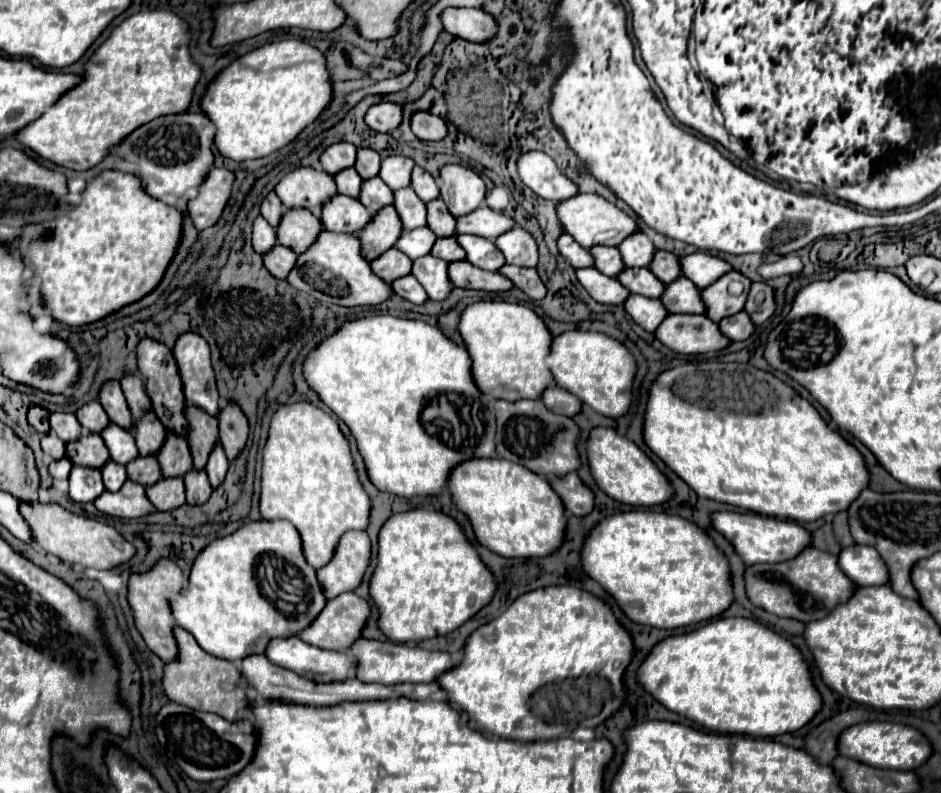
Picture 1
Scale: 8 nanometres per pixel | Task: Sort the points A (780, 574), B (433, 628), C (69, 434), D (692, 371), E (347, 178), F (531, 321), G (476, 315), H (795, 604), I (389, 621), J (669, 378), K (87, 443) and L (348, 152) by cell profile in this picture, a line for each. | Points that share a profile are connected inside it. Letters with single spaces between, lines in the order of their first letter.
A H
B I
C
D J
E
F G
K
L

